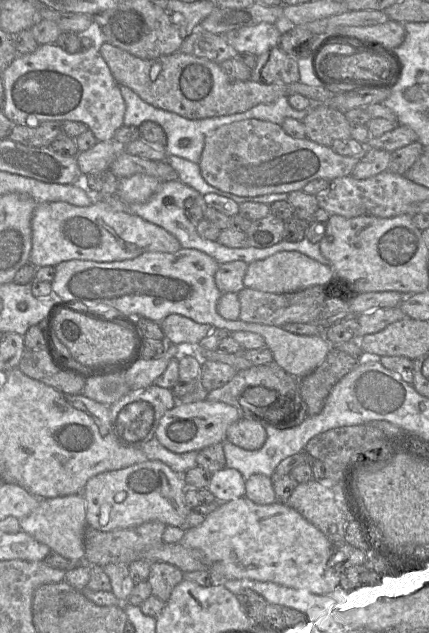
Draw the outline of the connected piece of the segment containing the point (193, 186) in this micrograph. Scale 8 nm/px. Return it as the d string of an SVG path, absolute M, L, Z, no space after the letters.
M168 155L166 161L171 165L171 167L177 172L178 180L161 182L156 192L144 203L137 203L128 205L130 213L141 217L143 220L148 221L152 224L162 227L167 232L172 234L180 243L181 248L185 249L196 249L206 253L207 255L214 258L220 265L223 263L228 263L232 261L243 261L250 264L254 261L265 259L275 253L281 251L298 251L301 252L321 264L330 266L330 262L322 255L319 247L319 243L312 243L307 238L299 242L287 242L284 239L267 248L256 248L252 246L240 247L240 248L230 248L224 246L216 241L207 240L201 237L196 231L196 224L191 222L185 214L184 201L186 199L196 199L199 196L203 197L207 193L215 193L217 195L232 199L233 201L241 204L243 202L258 202L266 203L270 205L275 201L287 200L288 194L285 193L273 193L260 196L238 196L234 195L220 189L211 186L203 178L200 167L198 163L193 163L187 159Z

